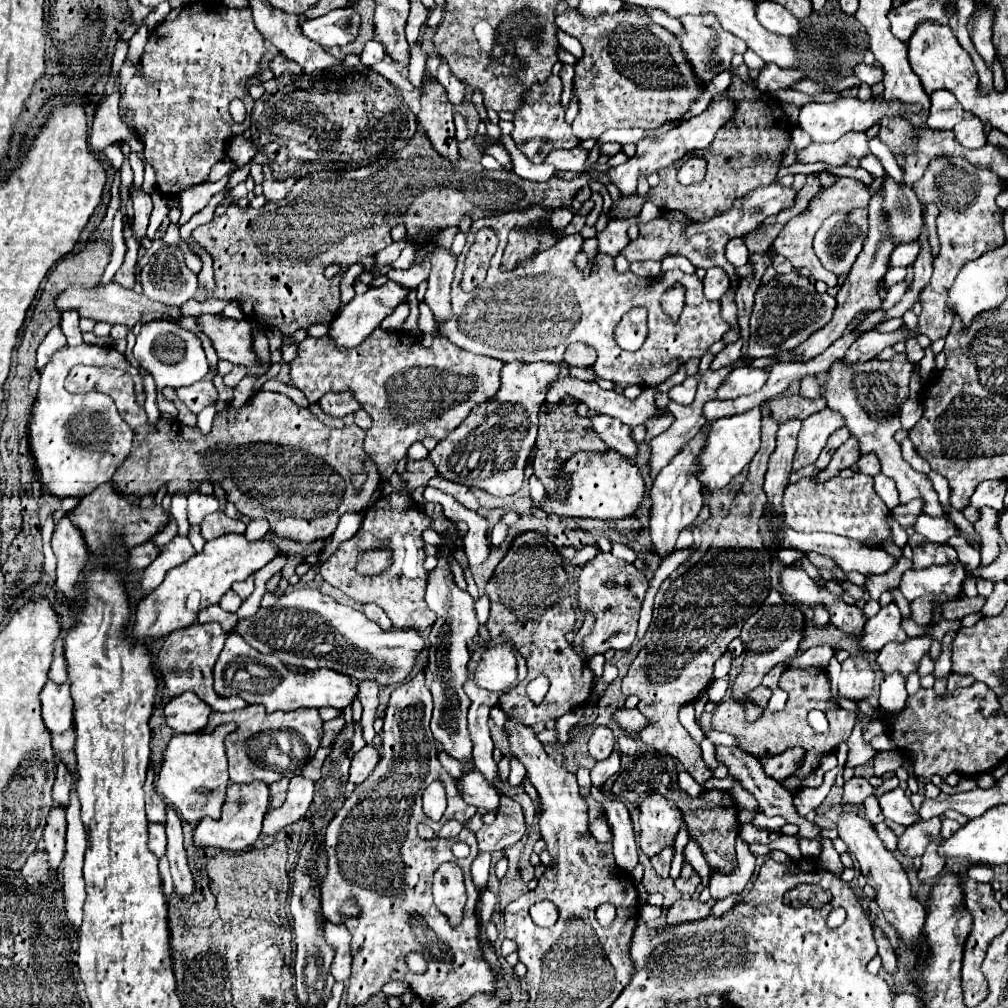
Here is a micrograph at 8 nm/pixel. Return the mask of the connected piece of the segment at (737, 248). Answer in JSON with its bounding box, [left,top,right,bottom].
[726,239,750,267]

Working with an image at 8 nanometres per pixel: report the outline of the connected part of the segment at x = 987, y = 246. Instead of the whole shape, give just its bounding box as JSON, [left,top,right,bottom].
[912,157,1006,341]

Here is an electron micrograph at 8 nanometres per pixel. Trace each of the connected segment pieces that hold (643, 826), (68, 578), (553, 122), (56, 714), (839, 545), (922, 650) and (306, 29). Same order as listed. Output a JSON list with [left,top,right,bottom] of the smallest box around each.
[[640,793,682,857],[52,515,88,599],[512,75,580,163],[40,681,72,733],[782,529,898,575],[878,637,930,677],[300,7,360,49]]

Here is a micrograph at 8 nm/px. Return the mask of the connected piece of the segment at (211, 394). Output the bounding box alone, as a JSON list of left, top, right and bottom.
[176,379,218,413]

